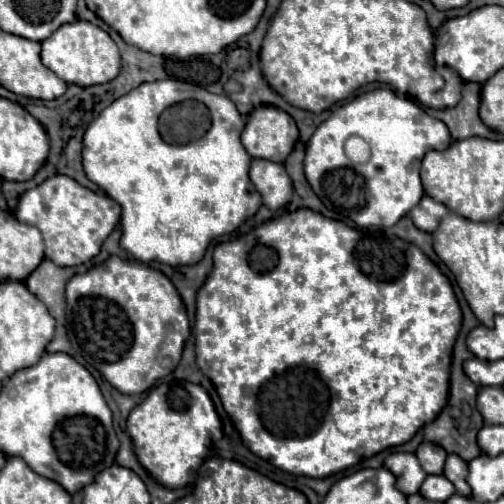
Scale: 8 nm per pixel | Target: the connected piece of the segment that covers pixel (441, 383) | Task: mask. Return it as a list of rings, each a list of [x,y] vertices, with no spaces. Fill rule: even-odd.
[[[298,209],[278,219],[270,219],[250,231],[250,235],[220,243],[214,249],[214,269],[196,295],[196,363],[200,371],[214,383],[226,413],[232,417],[244,445],[254,455],[266,459],[286,473],[324,479],[348,467],[354,467],[362,459],[372,457],[388,447],[410,441],[416,431],[434,421],[446,405],[452,347],[462,321],[462,311],[456,301],[454,289],[450,281],[448,285],[446,281],[448,279],[438,271],[438,267],[416,245],[408,241],[402,241],[394,235],[388,237],[386,233],[382,233],[380,241],[380,233],[358,231],[344,225],[342,221],[326,219],[312,209]]]

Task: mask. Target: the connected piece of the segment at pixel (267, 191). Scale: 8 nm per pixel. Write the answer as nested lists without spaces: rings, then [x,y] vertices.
[[[254,159],[250,165],[250,179],[262,195],[262,203],[270,211],[278,211],[292,199],[292,181],[282,163]]]

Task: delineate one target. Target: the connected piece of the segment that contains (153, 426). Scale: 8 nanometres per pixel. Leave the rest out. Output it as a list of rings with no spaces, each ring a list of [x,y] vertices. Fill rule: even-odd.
[[[188,381],[158,385],[138,407],[132,409],[126,421],[126,429],[134,443],[136,459],[160,485],[168,489],[178,489],[194,483],[198,467],[212,454],[210,436],[216,439],[222,437],[220,425],[220,418],[208,393],[200,385]]]

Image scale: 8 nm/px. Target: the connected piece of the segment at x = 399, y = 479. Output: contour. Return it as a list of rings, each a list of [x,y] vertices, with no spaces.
[[[390,453],[384,461],[384,467],[396,475],[396,487],[404,495],[418,493],[422,481],[426,479],[424,469],[414,453]]]

